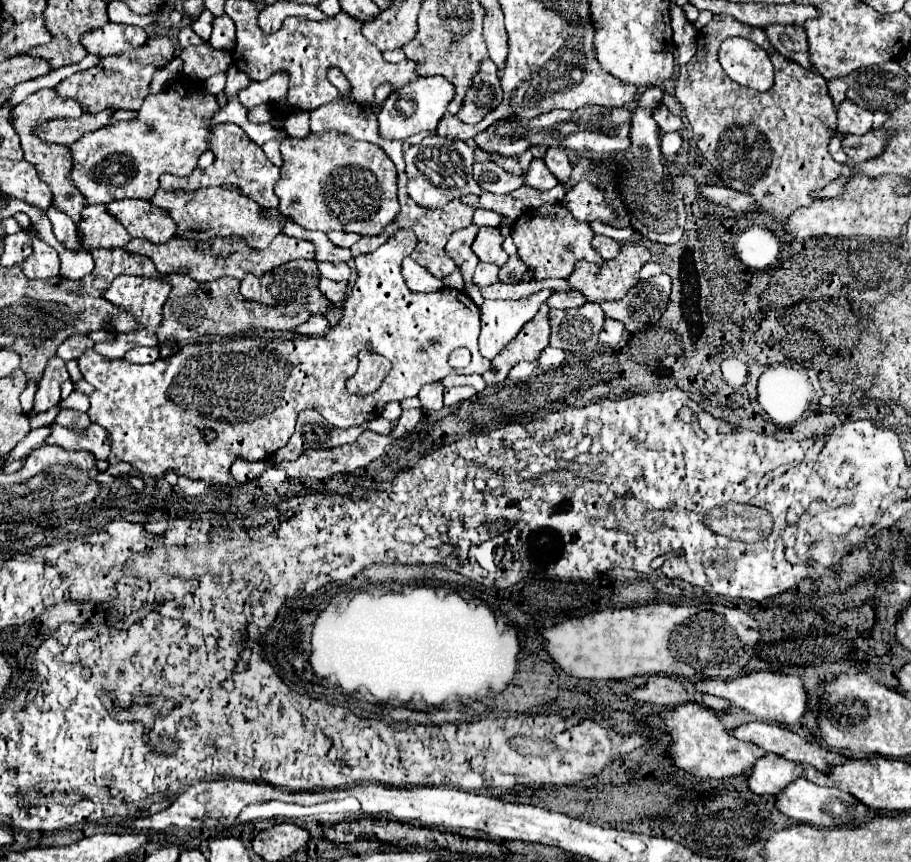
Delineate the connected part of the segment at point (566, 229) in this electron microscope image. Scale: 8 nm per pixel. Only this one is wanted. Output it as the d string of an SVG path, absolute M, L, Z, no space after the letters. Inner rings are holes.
M546 202L540 208L524 210L524 214L512 224L512 238L524 264L534 270L534 280L568 278L578 260L604 264L604 258L592 248L594 232L590 224L578 222L562 204Z

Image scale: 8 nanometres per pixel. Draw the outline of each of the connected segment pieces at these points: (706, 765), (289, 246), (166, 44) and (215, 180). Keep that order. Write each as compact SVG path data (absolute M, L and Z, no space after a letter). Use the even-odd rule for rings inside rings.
M684 704L672 712L664 712L662 716L664 716L664 730L670 732L670 736L672 736L670 756L672 756L674 764L698 778L734 778L740 774L748 774L748 772L752 772L752 764L756 764L756 760L766 754L762 748L756 748L756 744L740 742L734 736L730 736L726 732L726 728L722 726L720 718L714 714L714 710L700 708L700 704Z
M278 234L268 248L264 250L256 250L256 248L248 248L248 244L244 244L244 240L236 238L236 236L228 236L228 238L212 238L208 242L198 242L198 240L180 240L178 236L164 242L164 244L152 244L150 240L134 238L124 247L132 254L144 254L148 258L152 258L152 262L156 264L156 270L160 274L170 274L170 272L178 272L182 268L188 270L188 276L198 280L198 282L212 282L218 280L222 276L232 276L242 280L246 274L254 274L254 276L264 276L266 272L278 268L280 264L286 264L290 260L298 260L298 258L314 258L314 246L306 240L298 240L298 238L290 238L286 234ZM222 252L230 252L228 256L222 256Z
M151 37L138 50L124 52L122 56L102 58L102 62L92 70L76 72L74 76L62 80L54 92L64 100L76 100L86 112L98 114L104 108L122 108L122 110L140 110L144 98L150 94L152 76L169 64L174 58L175 47L168 37Z
M216 124L214 130L212 130L212 138L210 138L210 150L214 152L216 156L216 162L214 166L202 170L202 168L196 168L192 176L188 178L178 178L178 176L172 176L172 174L164 174L160 178L160 186L164 190L196 190L196 188L202 188L202 186L220 186L224 182L228 184L236 184L242 194L250 196L254 202L258 202L260 206L264 208L276 208L278 206L278 198L274 194L274 184L278 182L278 176L280 176L280 168L274 166L266 154L262 152L262 148L252 142L248 138L248 134L236 126L236 124Z

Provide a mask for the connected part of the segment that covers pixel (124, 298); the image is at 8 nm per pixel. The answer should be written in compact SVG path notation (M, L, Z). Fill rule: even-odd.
M118 276L112 282L112 286L108 288L108 292L104 294L104 298L118 304L120 308L132 312L136 316L136 322L140 324L140 330L128 332L128 334L116 334L114 342L97 342L93 349L100 356L114 360L114 358L124 358L124 354L136 346L158 346L158 340L154 334L156 334L156 326L162 320L162 304L166 302L168 294L170 294L170 284L166 284L164 280L144 278L144 276Z

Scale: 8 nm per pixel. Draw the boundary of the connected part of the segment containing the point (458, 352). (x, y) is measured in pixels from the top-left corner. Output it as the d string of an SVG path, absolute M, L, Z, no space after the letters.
M458 348L449 356L449 364L453 368L464 368L470 364L471 354L466 348Z

